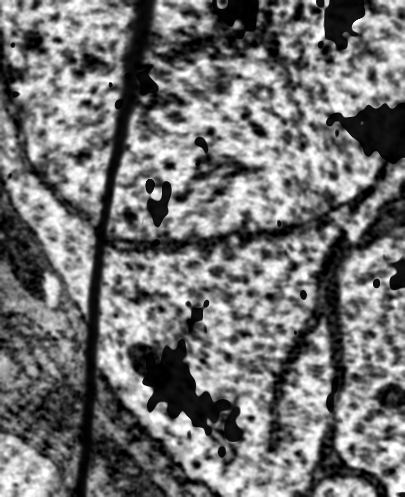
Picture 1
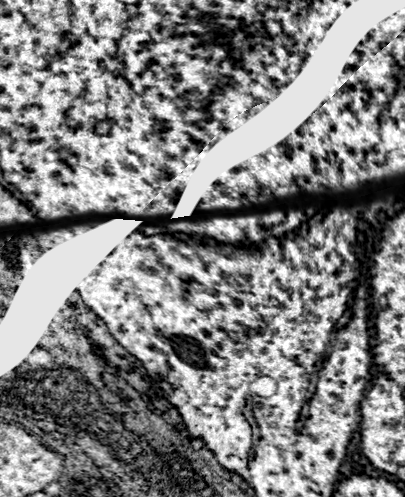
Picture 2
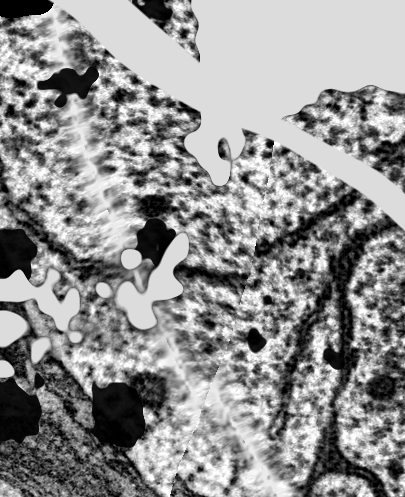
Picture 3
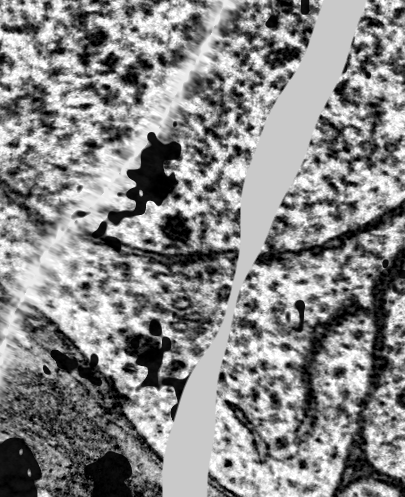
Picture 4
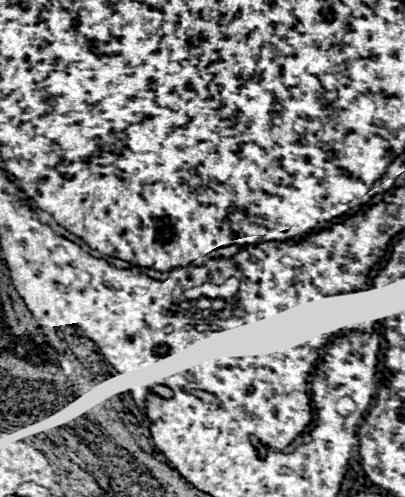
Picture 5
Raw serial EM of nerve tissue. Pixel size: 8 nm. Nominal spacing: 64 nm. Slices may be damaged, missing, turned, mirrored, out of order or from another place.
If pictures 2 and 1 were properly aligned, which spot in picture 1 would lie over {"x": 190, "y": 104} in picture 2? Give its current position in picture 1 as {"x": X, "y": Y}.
{"x": 191, "y": 90}

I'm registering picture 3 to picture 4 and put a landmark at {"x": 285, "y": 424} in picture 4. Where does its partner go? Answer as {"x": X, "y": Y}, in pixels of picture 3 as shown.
{"x": 259, "y": 420}

